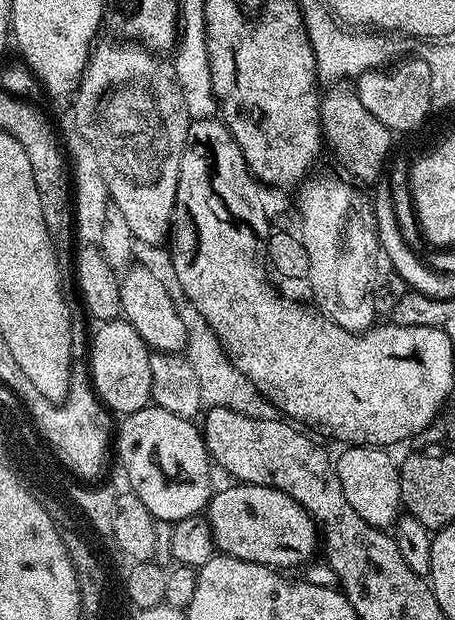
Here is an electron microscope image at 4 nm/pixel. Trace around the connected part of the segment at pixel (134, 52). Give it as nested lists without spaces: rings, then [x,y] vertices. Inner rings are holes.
[[[125,42],[129,44],[101,44],[98,43],[89,54],[89,61],[81,75],[81,81],[74,96],[77,97],[77,120],[81,132],[85,133],[93,148],[96,148],[97,159],[100,161],[100,169],[104,169],[104,175],[109,181],[110,198],[112,205],[119,208],[124,221],[129,225],[134,241],[147,244],[164,245],[171,232],[173,223],[173,207],[177,201],[177,183],[179,182],[179,166],[183,158],[183,150],[187,142],[187,130],[189,129],[189,115],[187,106],[183,106],[183,90],[179,90],[177,74],[172,63],[169,64],[160,55],[154,54],[140,42]]]

